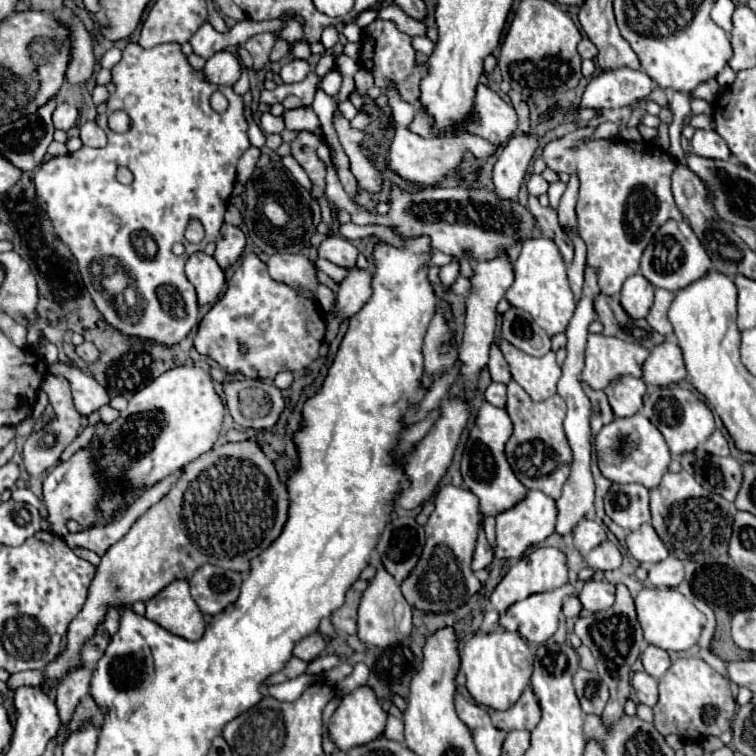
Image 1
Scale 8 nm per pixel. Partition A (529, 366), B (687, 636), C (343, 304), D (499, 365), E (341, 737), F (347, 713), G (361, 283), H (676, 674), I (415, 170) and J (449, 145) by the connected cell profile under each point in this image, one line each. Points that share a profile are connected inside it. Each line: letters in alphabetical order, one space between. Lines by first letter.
A
B
C G
D
E F
H
I J

